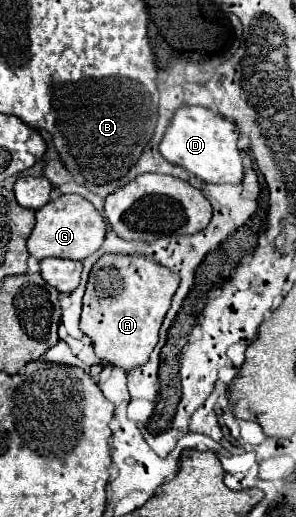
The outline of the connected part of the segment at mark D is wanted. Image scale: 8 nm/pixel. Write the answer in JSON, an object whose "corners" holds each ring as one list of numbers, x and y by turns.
{"corners":[[181,107,165,131,159,143,159,151,167,161,185,167,191,175,205,183,239,185,243,181,243,161,237,149,235,123,223,119,221,115,215,115,211,109]]}

